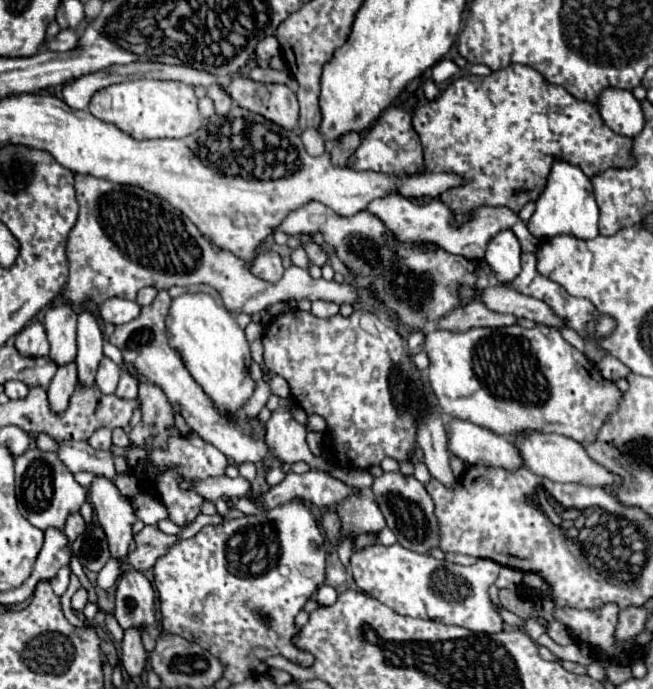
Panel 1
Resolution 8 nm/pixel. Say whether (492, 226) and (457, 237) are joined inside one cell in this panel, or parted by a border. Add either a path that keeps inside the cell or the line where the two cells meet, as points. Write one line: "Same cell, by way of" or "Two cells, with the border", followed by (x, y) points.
Same cell, by way of (483, 231)

